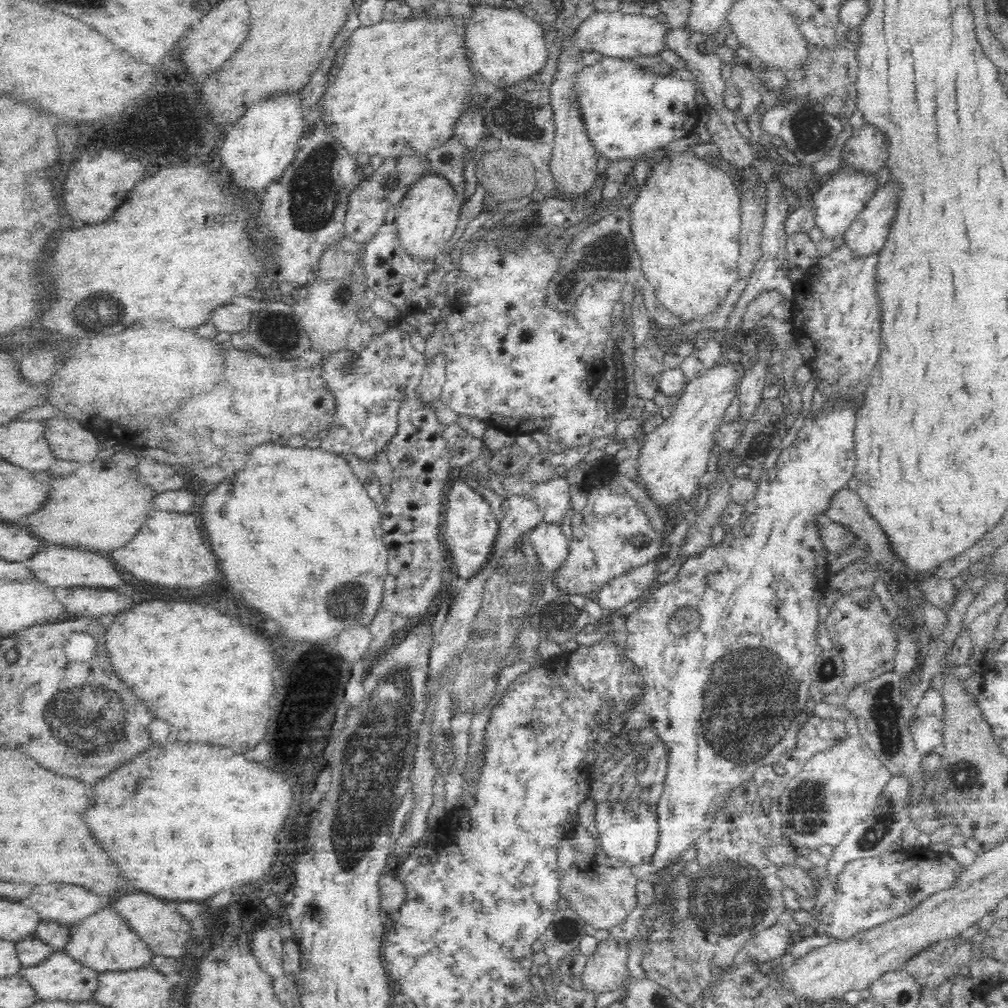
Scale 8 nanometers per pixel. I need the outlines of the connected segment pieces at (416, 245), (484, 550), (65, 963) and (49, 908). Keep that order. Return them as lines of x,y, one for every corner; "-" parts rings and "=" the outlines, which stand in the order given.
426,172
421,175
414,184
408,184
402,189
403,195
400,201
394,205
390,219
396,223
400,245
406,249
410,256
415,259
424,259
424,261
440,260
439,255
442,249
455,246
460,239
465,205
444,177
434,172
=
463,474
454,478
446,493
445,524
441,532
442,543
454,559
453,570
460,578
464,578
466,581
472,580
482,570
488,570
488,564
490,564
492,554
496,550
499,522
492,513
494,501
=
54,952
36,966
22,967
19,974
32,985
38,998
50,1001
90,1001
100,984
100,972
84,966
65,952
=
44,884
36,886
28,900
21,900
24,906
36,909
42,921
56,921
75,925
92,916
102,908
100,898
82,886
64,886
64,884

